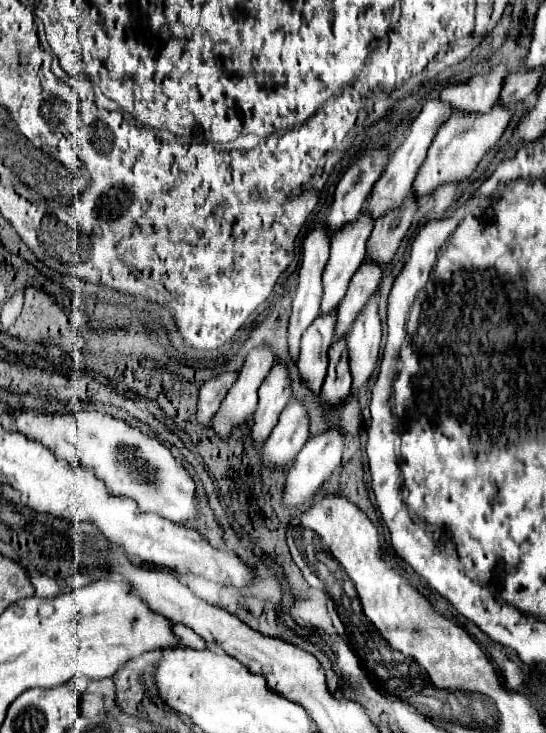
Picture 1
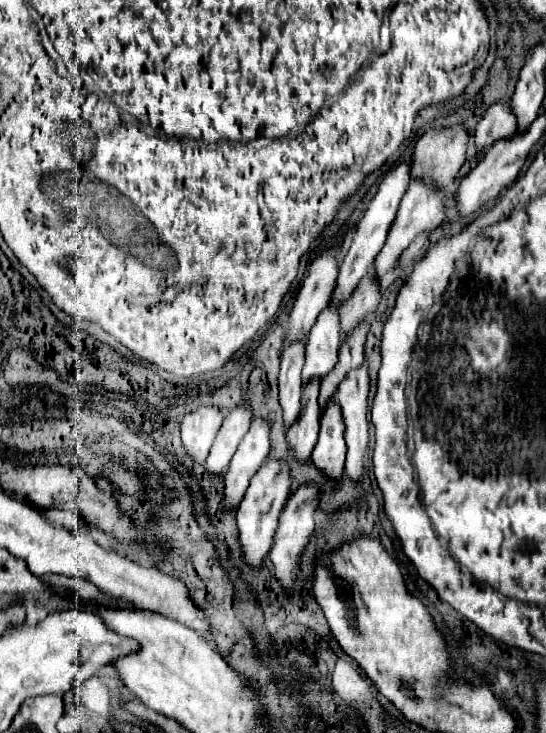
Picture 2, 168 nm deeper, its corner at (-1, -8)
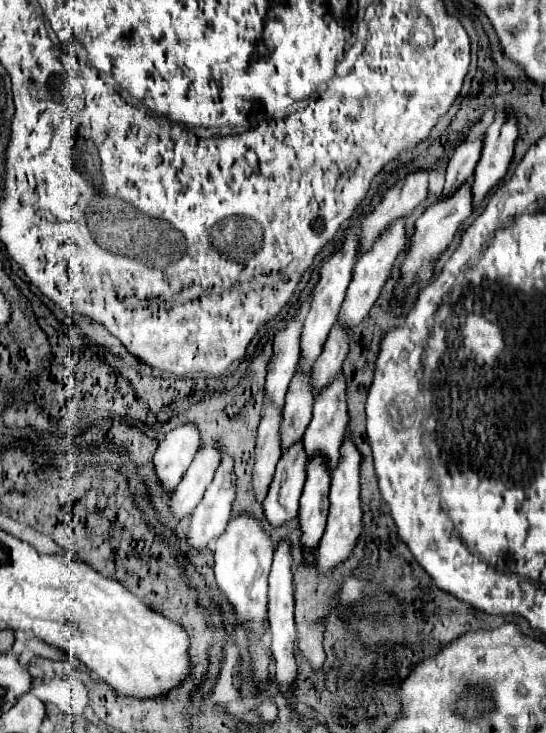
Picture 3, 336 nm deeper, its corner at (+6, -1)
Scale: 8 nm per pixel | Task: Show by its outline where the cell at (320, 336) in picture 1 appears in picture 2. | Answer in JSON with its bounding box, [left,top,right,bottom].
[288,380,320,462]

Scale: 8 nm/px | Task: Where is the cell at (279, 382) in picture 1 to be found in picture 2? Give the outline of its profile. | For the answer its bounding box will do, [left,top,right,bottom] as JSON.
[224,418,270,508]

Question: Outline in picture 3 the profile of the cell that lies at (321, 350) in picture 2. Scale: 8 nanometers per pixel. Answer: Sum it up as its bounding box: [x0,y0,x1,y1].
[281,373,313,451]

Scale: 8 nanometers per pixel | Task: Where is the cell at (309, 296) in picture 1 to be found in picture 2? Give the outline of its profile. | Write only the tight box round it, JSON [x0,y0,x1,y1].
[280,344,306,426]

